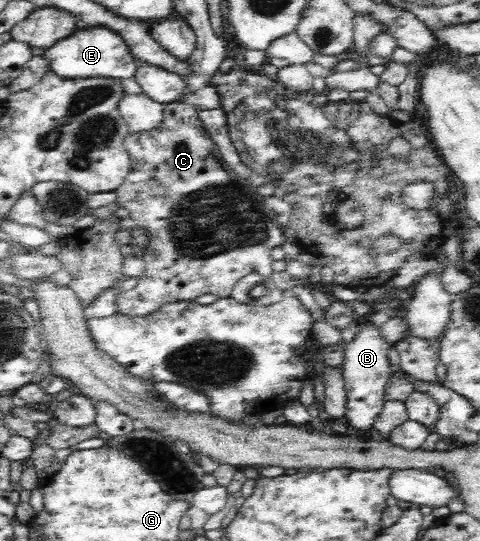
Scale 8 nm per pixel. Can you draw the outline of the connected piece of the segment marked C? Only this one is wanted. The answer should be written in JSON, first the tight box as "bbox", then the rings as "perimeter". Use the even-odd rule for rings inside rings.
{"bbox":[115,98,287,317],"perimeter":[[[181,98],[175,102],[167,103],[163,110],[163,119],[154,128],[147,131],[128,133],[124,137],[123,143],[126,147],[126,152],[130,155],[131,171],[126,175],[124,183],[116,190],[115,202],[120,208],[128,210],[129,218],[134,220],[134,229],[144,228],[148,232],[150,242],[148,242],[148,246],[144,247],[145,251],[141,256],[145,265],[144,275],[138,277],[136,287],[126,292],[120,291],[117,293],[116,303],[118,303],[120,314],[133,317],[148,316],[148,314],[160,312],[168,304],[174,304],[174,302],[180,300],[194,301],[198,296],[202,296],[202,294],[215,294],[220,298],[228,297],[236,282],[246,276],[256,274],[271,278],[275,274],[271,267],[273,262],[271,252],[274,248],[281,247],[287,241],[282,226],[276,221],[272,212],[264,210],[264,204],[262,204],[262,208],[252,208],[252,204],[254,204],[254,192],[250,188],[246,188],[246,192],[242,192],[240,190],[242,186],[236,186],[232,182],[232,176],[227,170],[224,170],[223,165],[220,164],[218,155],[214,152],[216,150],[215,143],[209,138],[201,126],[198,110],[181,102]]]}

